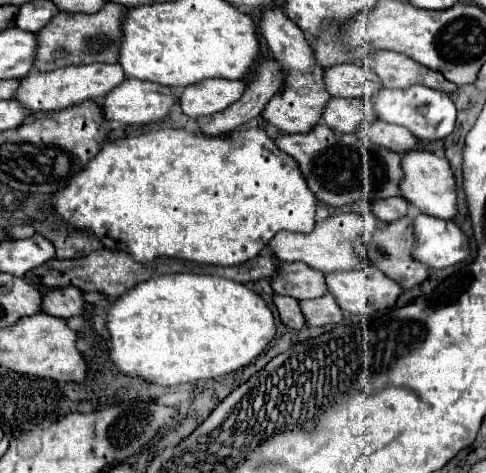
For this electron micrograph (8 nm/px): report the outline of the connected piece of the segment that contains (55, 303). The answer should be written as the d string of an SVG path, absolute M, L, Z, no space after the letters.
M63 287L63 289L51 289L43 293L41 297L41 311L53 317L69 319L83 313L83 297L81 291L75 287Z

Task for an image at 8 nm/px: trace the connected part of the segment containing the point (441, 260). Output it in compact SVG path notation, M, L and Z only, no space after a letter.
M421 213L413 219L413 235L417 239L417 245L413 245L413 259L417 259L419 263L427 265L433 271L455 265L469 255L469 239L453 221L433 219L433 217Z

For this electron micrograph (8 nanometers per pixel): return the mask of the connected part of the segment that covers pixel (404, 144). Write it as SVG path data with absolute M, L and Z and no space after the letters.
M385 121L373 123L373 127L361 127L361 131L357 131L357 135L365 141L373 141L373 145L381 145L385 149L397 151L397 153L405 153L413 147L417 147L417 139L399 125L389 125Z

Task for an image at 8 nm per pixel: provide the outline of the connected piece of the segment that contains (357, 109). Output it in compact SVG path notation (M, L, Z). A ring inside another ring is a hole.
M329 99L321 121L337 133L355 133L363 123L375 121L371 107L363 99Z

